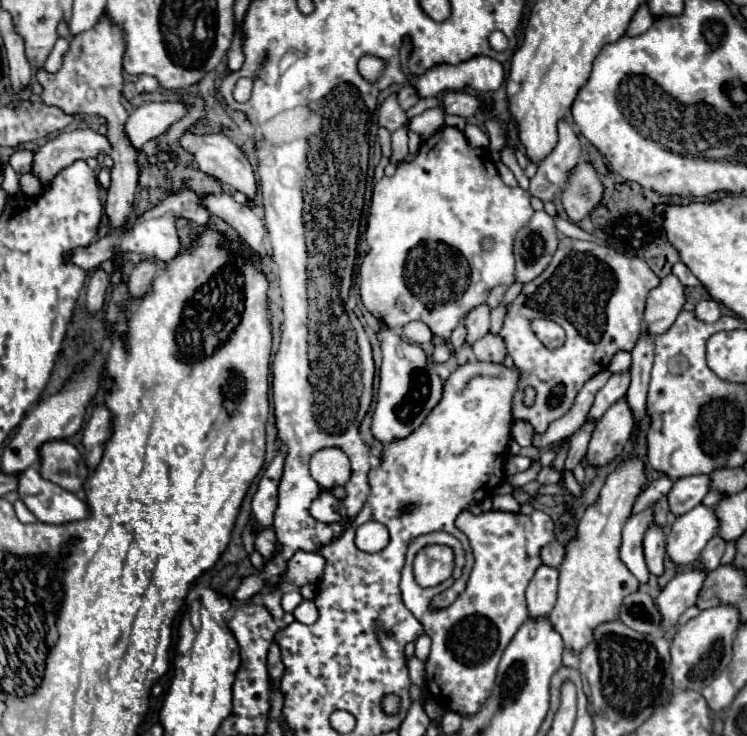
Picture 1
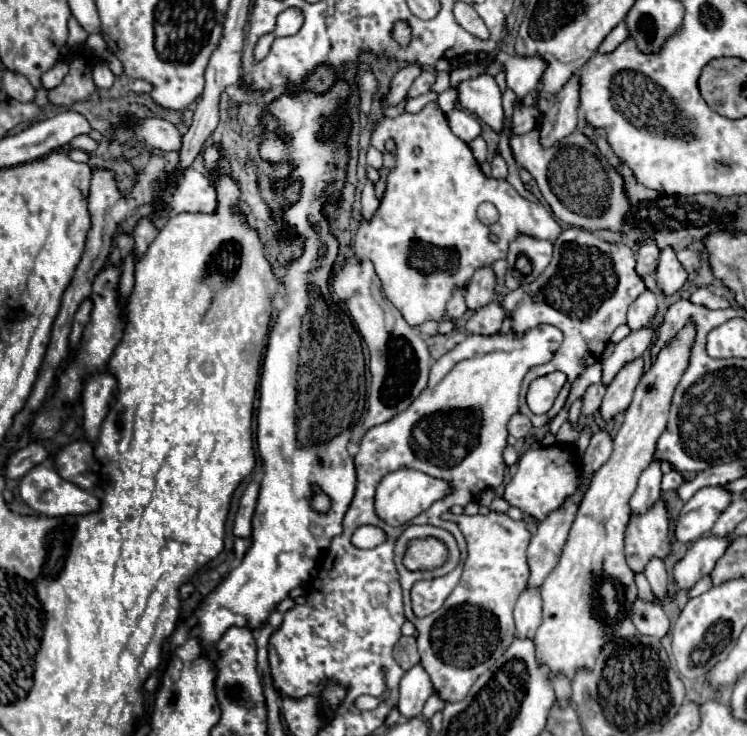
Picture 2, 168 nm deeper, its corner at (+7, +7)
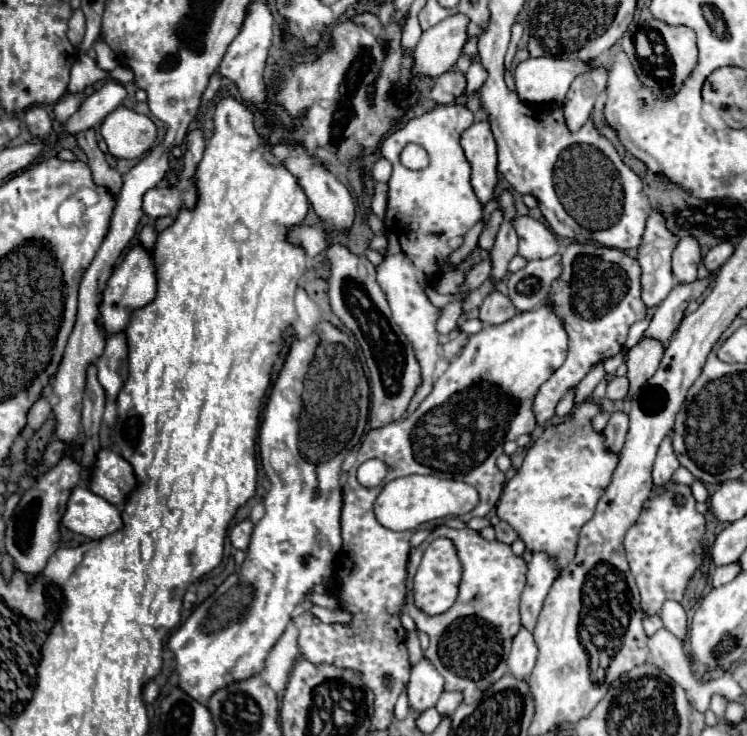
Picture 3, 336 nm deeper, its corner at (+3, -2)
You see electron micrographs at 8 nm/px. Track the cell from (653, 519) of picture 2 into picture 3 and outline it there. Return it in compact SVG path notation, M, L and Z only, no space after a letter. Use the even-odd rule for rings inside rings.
M670 484L664 492L648 498L638 520L630 526L624 538L626 558L630 572L636 578L642 608L646 614L660 614L660 606L666 598L682 600L688 580L702 562L700 540L706 532L704 516L696 512L694 498L688 486ZM676 496L684 496L684 504L676 502Z

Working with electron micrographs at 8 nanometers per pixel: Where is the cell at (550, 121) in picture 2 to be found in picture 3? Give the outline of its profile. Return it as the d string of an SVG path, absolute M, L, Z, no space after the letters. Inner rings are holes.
M594 66L590 72L584 72L574 78L562 106L568 130L576 132L586 124L594 108L594 102L600 96L600 92L604 92L604 88L606 88L606 70L602 66Z

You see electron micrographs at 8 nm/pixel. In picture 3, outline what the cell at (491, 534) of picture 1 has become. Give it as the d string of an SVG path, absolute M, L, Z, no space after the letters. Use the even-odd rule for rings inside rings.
M438 526L430 532L430 536L412 550L408 560L408 580L406 580L406 612L416 622L416 628L426 632L430 638L430 646L424 652L424 658L436 666L436 670L444 676L446 692L460 692L464 696L464 704L472 704L480 698L480 694L492 686L504 672L506 660L510 654L512 638L520 630L520 594L526 586L526 560L516 556L510 544L498 540L484 540L480 532L462 528L454 530L448 526ZM444 532L454 540L458 558L462 562L462 582L458 600L450 610L438 616L426 616L414 606L412 600L412 580L420 566L422 554L426 546Z

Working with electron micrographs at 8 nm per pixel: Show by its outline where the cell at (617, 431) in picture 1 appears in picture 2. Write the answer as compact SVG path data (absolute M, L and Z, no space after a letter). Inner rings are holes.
M642 357L632 359L630 363L626 363L618 371L614 381L608 385L606 397L604 397L602 407L600 407L600 413L602 413L604 421L610 421L616 413L622 413L630 405L632 393L638 385L642 373L644 373L644 359Z

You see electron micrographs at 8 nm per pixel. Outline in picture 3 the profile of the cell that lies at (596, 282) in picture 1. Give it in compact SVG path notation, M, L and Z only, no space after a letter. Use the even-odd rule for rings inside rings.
M572 242L562 250L562 268L562 274L552 282L544 304L552 304L556 316L562 320L570 338L568 356L536 392L532 410L538 424L552 420L562 396L576 388L592 366L618 354L624 348L630 326L646 316L646 306L640 300L640 264L626 252L596 246L592 242Z

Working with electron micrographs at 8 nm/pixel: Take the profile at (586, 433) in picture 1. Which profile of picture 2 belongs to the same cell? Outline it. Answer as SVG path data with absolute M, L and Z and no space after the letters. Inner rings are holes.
M596 383L596 385L590 385L584 393L584 405L582 405L582 413L584 415L592 415L600 409L600 403L604 399L604 393L606 393L606 385L604 383Z

